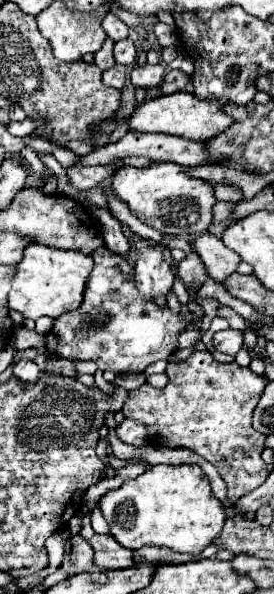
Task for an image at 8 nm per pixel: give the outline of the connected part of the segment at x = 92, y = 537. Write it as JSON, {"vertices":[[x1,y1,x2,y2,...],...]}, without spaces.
{"vertices":[[81,511,81,535,93,545,95,549,95,565,99,567,109,567,109,569,125,569,131,567,133,561,133,551,121,547,113,535,97,535,91,529,91,513]]}

